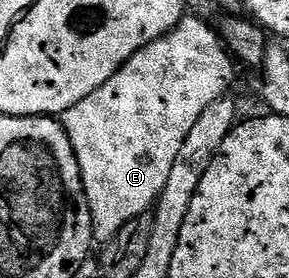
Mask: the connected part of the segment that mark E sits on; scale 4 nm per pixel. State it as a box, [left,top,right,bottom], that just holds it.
[60,17,235,244]

